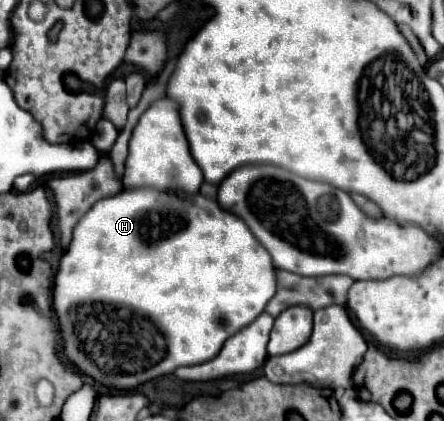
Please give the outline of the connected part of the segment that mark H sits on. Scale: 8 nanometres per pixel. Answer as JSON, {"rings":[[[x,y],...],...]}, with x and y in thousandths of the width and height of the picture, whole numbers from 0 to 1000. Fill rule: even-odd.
{"rings":[[[342,444],[279,449],[275,458],[257,468],[239,468],[212,482],[212,492],[185,515],[185,530],[167,539],[167,568],[153,587],[153,601],[135,615],[135,639],[122,663],[122,739],[135,762],[135,786],[144,796],[144,834],[153,853],[207,900],[234,910],[239,919],[257,919],[275,929],[302,924],[315,910],[329,910],[347,895],[392,886],[392,876],[410,867],[446,867],[446,862],[464,862],[482,853],[495,838],[505,810],[518,796],[550,781],[554,772],[563,772],[572,753],[581,753],[595,739],[599,720],[617,701],[622,701],[622,648],[617,648],[613,610],[581,577],[581,568],[568,558],[568,549],[554,539],[554,530],[536,511],[505,501],[486,473],[459,468],[455,458],[419,463],[410,473],[392,458],[365,458]]]}

